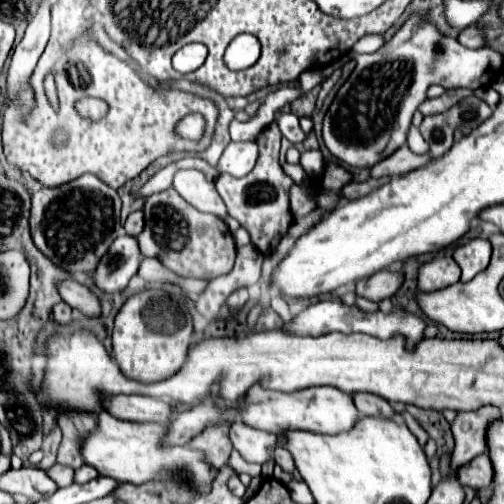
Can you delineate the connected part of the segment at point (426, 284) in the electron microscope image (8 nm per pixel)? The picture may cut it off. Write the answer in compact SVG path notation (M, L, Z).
M450 256L434 258L418 268L418 288L422 292L434 292L440 290L442 286L456 284L458 280L460 280L460 268Z

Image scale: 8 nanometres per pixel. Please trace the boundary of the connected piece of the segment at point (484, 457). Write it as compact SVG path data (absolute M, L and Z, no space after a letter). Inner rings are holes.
M480 454L476 460L460 466L456 470L456 474L458 474L460 484L470 486L474 490L488 488L494 480L494 468L492 468L492 462L490 462L488 454Z

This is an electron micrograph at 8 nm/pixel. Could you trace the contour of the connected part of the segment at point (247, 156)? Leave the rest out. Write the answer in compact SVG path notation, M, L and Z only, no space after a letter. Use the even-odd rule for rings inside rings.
M255 141L230 142L218 160L218 174L228 172L232 176L246 176L256 164L258 158L258 146Z

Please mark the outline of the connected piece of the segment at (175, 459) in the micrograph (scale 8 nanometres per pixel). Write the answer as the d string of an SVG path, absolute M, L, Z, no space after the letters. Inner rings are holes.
M108 412L98 414L96 428L80 438L78 452L84 460L84 464L94 466L100 476L116 478L118 482L132 482L142 484L156 478L164 478L166 472L172 470L188 470L192 474L192 486L198 490L198 494L204 494L210 490L210 482L214 476L210 474L210 466L204 462L204 456L200 452L188 450L186 446L162 446L166 434L166 426L154 424L154 422L126 422L110 416Z

